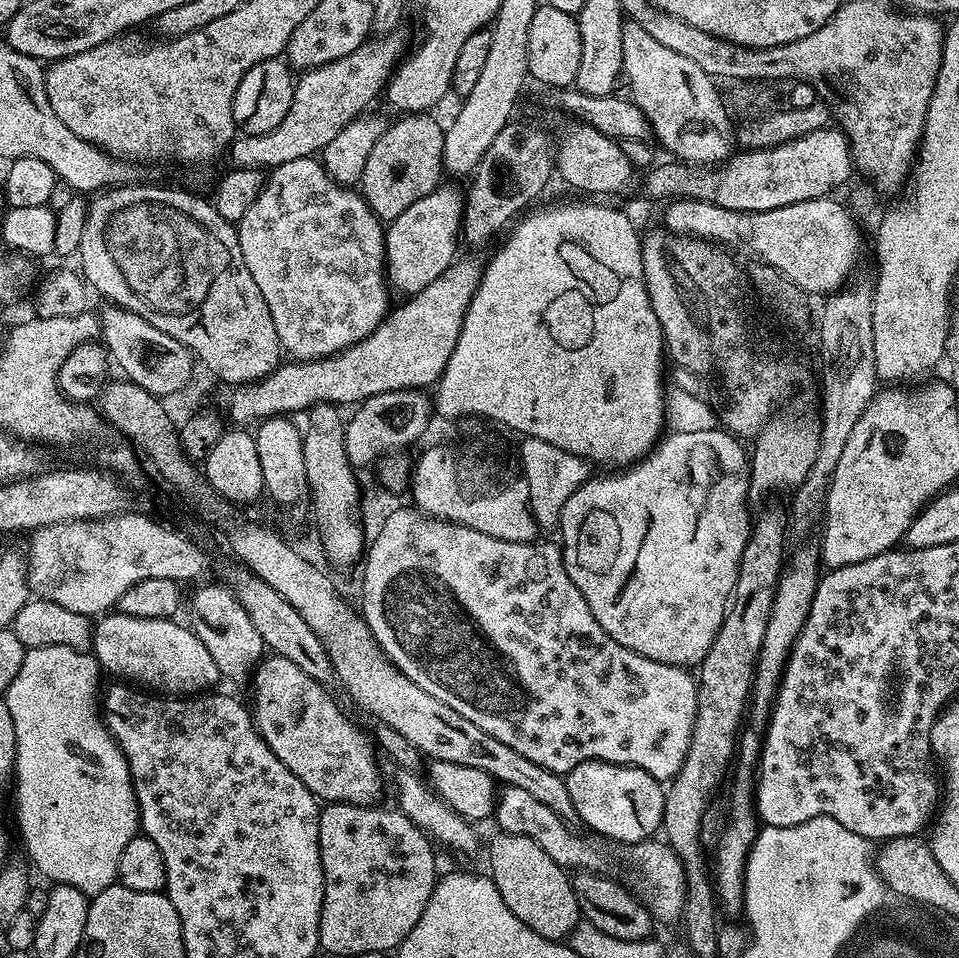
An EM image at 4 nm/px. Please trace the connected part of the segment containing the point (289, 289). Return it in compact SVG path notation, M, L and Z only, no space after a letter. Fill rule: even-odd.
M307 156L306 158L294 158L294 162L286 162L271 169L267 173L264 189L258 194L258 198L242 214L238 222L236 233L242 246L242 258L254 274L254 282L258 282L258 290L262 290L262 298L266 298L266 306L270 306L270 318L274 318L274 330L278 330L280 347L285 353L288 352L293 361L322 360L326 356L333 356L344 348L349 348L352 344L357 344L362 338L366 338L379 325L384 323L385 316L390 311L388 304L388 292L390 285L386 279L386 265L384 262L384 233L385 225L370 210L370 206L364 201L364 197L359 191L351 187L344 187L337 184L329 176L324 165L319 159Z

